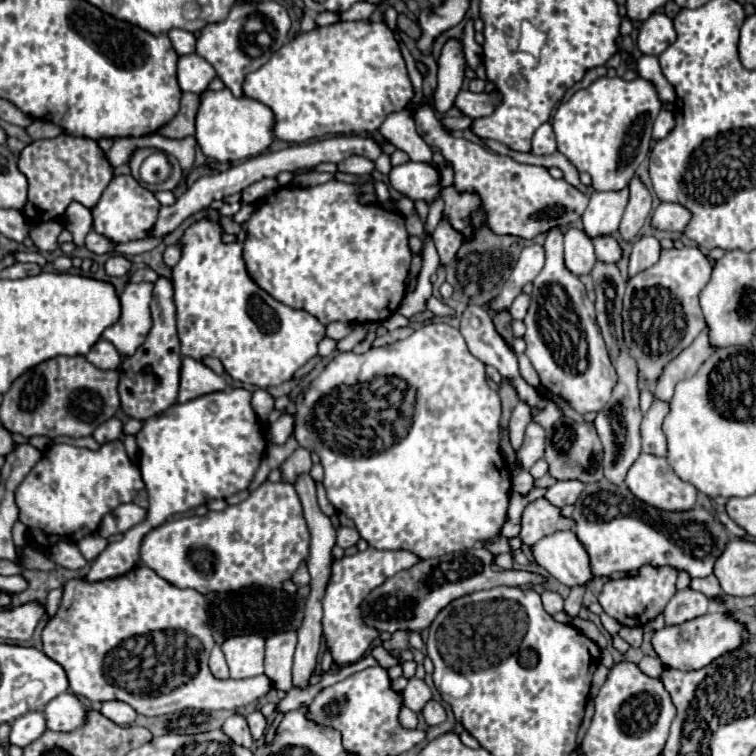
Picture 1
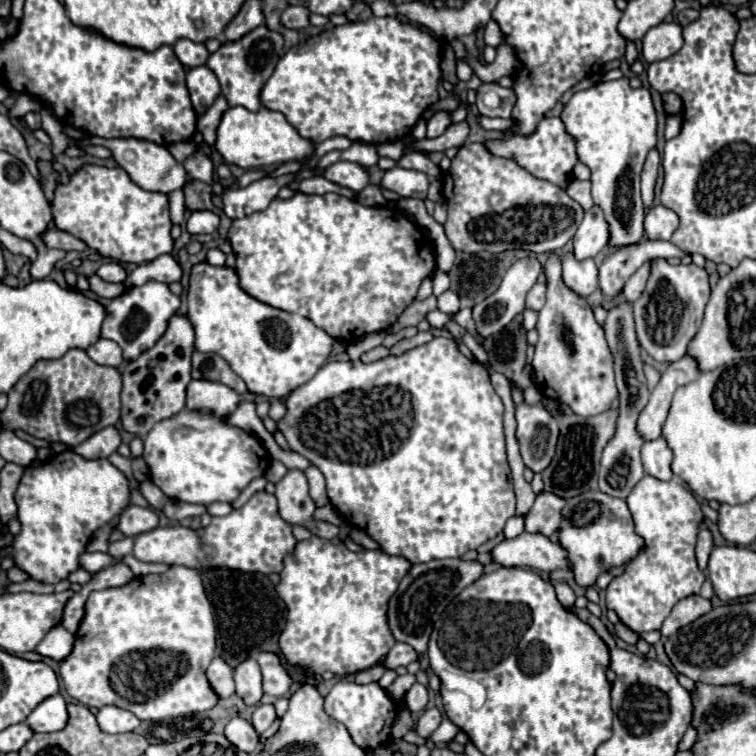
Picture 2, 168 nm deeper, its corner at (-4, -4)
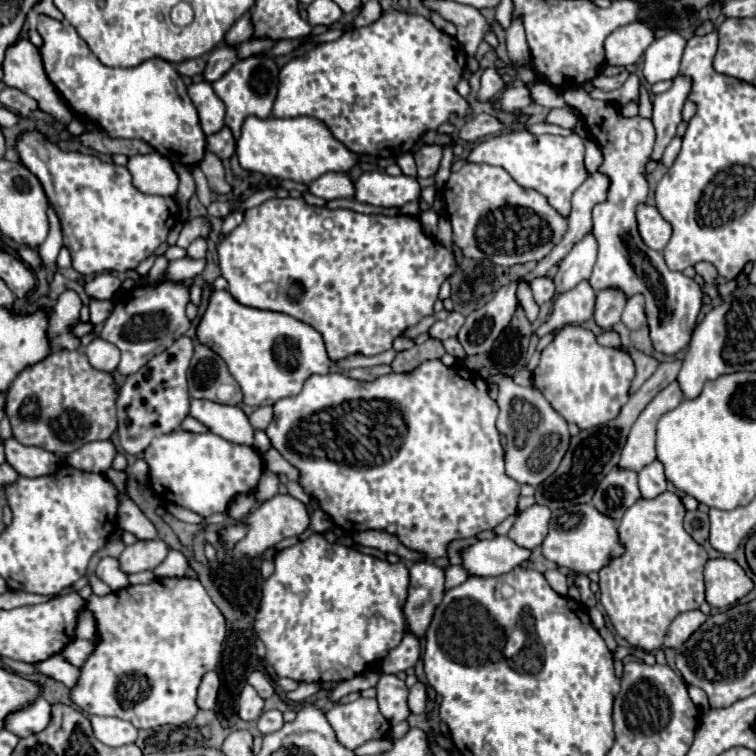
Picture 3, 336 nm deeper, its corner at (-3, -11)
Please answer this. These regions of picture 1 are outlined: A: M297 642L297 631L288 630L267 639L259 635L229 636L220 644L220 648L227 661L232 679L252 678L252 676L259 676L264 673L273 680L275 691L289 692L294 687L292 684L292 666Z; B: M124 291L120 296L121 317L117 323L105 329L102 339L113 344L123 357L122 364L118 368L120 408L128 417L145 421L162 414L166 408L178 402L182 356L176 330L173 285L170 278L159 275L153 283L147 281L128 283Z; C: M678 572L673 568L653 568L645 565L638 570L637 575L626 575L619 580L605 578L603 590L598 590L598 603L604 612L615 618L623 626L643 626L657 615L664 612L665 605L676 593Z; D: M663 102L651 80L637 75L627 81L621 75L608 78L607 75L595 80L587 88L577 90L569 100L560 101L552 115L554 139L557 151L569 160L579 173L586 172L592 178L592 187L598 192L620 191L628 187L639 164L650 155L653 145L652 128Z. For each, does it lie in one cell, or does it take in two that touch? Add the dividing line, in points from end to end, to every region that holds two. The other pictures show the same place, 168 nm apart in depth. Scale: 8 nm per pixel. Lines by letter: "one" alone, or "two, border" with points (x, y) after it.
A: two, border (266, 639), (263, 661), (264, 672)
B: two, border (152, 283), (149, 302), (150, 327), (144, 341), (135, 351), (123, 358)
C: one
D: one

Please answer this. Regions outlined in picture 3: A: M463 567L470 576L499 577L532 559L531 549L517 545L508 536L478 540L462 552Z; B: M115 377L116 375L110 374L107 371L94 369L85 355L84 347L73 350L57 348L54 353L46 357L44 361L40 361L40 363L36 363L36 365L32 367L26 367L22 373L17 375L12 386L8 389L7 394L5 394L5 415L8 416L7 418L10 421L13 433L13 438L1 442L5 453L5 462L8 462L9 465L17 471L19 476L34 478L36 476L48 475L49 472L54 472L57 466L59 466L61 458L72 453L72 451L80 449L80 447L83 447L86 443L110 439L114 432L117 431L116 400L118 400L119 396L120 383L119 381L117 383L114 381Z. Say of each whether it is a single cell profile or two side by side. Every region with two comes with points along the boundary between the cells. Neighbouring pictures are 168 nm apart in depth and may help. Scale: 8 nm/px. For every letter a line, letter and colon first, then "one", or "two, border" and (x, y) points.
A: one
B: two, border (13, 438), (26, 445), (40, 446), (61, 457)

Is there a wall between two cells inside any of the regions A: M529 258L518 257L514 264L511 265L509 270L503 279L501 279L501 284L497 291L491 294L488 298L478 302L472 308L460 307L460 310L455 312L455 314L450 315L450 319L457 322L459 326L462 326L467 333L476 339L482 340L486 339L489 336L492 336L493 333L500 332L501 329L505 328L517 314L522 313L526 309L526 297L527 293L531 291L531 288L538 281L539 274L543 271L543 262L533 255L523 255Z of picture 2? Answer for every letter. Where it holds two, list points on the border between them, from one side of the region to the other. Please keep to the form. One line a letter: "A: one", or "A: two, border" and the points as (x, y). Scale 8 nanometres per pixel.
A: two, border (472, 308), (471, 317), (478, 338)

